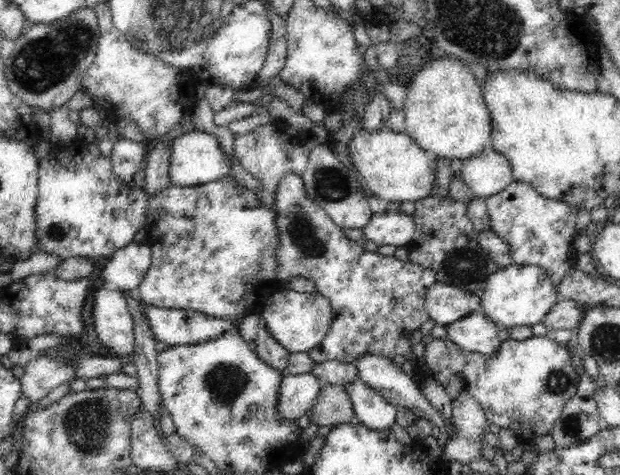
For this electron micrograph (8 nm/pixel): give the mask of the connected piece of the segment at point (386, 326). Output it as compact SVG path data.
M296 173L284 175L273 194L273 208L276 212L276 226L280 232L276 259L279 267L276 278L287 283L292 277L306 277L314 280L316 291L328 298L331 305L331 324L324 339L308 355L320 363L338 360L352 363L364 354L382 356L392 360L396 355L394 347L400 337L410 337L416 329L422 329L430 319L426 311L425 295L433 283L437 282L434 270L410 261L400 261L394 255L385 256L367 251L358 241L350 240L342 228L311 197L308 197L302 176Z

